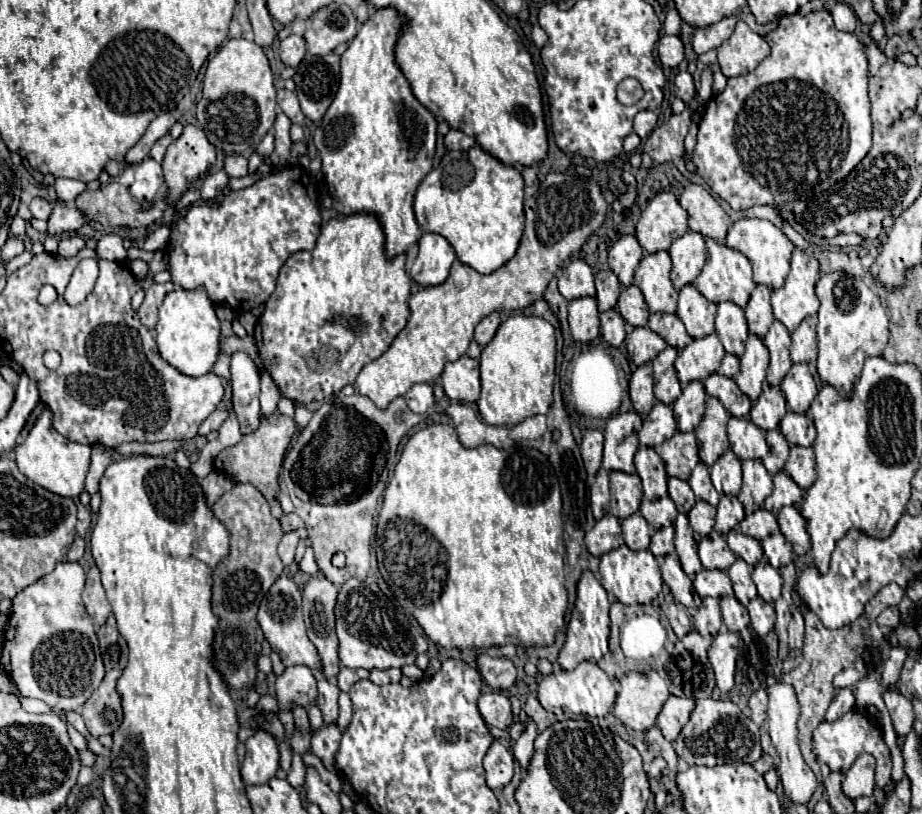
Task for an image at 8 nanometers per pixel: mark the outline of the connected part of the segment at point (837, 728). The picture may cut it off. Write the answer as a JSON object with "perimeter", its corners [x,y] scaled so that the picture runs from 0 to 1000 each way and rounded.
{"perimeter":[[[922,871],[920,876],[915,876],[905,888],[894,886],[881,898],[881,925],[885,928],[885,935],[889,940],[898,940],[900,947],[918,947],[922,942],[922,937],[926,937],[926,932],[935,923],[950,930],[950,967],[959,969],[961,962],[965,959],[965,947],[967,947],[965,923],[963,923],[963,918],[957,908],[957,900],[954,900],[952,891],[941,878],[937,878],[928,871]]]}

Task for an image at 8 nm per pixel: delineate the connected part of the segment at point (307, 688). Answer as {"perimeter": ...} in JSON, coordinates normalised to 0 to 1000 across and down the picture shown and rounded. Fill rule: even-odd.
{"perimeter":[[[332,817],[310,819],[306,829],[302,829],[302,864],[306,871],[317,871],[321,864],[334,869],[343,861],[343,829]]]}

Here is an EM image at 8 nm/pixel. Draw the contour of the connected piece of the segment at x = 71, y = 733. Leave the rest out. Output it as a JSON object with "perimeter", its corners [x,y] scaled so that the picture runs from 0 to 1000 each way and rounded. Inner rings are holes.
{"perimeter":[[[65,878],[67,883],[69,883],[69,888],[74,891],[74,905],[76,905],[76,910],[78,910],[78,915],[82,918],[82,920],[93,920],[93,908],[80,896],[80,891],[78,888],[74,888],[74,883],[72,883],[72,878]]]}

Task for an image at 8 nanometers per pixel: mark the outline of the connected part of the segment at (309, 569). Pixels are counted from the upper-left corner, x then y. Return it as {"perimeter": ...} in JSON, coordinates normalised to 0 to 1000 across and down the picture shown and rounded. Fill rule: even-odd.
{"perimeter":[[[334,672],[328,689],[325,689],[325,699],[334,706],[345,706],[345,697],[343,697],[343,689],[341,689],[341,677]]]}

